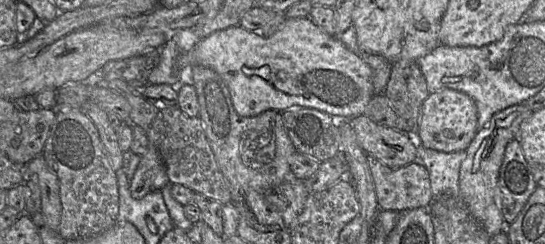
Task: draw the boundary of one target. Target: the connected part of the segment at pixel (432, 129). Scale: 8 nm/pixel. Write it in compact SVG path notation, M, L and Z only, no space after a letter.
M445 88L429 94L424 101L413 138L419 145L436 151L466 151L478 131L477 124L477 108L473 99L465 93Z

